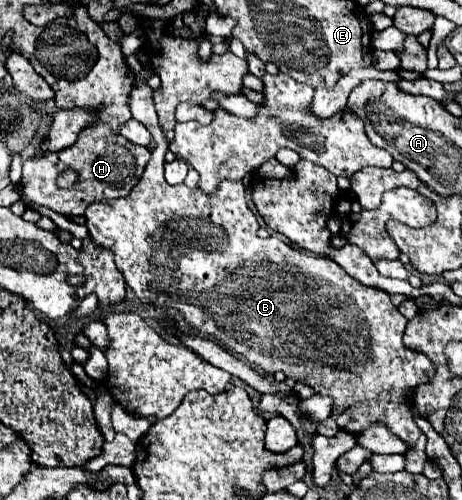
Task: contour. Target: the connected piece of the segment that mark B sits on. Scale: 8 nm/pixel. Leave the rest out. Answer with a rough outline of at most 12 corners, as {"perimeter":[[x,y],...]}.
{"perimeter":[[155,147],[85,227],[135,295],[263,375],[385,423],[423,473],[435,363],[389,293],[257,237],[245,187],[163,177]]}

